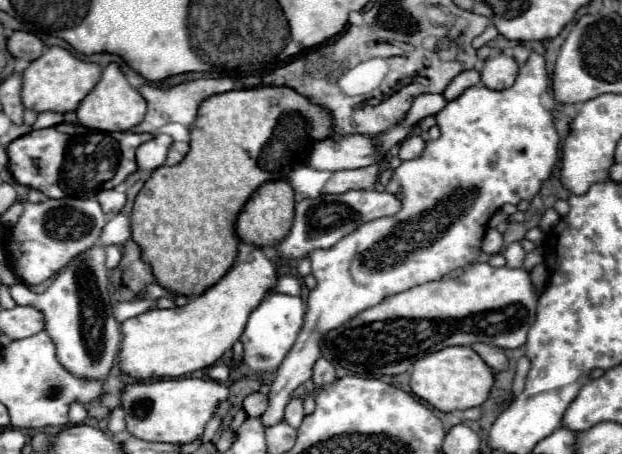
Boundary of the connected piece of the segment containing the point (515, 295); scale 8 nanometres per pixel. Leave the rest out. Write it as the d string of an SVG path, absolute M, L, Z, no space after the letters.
M478 262L472 264L458 278L418 284L414 288L408 288L406 292L400 292L398 296L388 296L386 300L382 300L382 304L376 304L374 308L366 308L366 312L360 312L358 316L354 316L354 320L342 324L342 328L326 332L324 346L332 354L334 362L350 372L362 376L404 374L412 368L416 360L448 346L472 346L476 342L484 342L506 350L526 344L526 334L536 318L536 302L538 294L530 282L530 274L524 268L494 268L488 262Z

